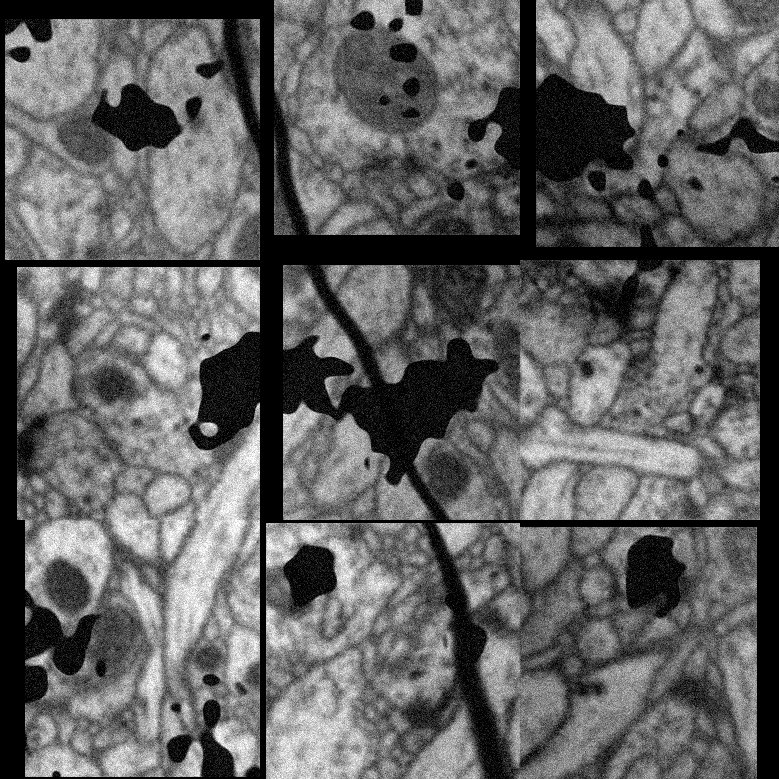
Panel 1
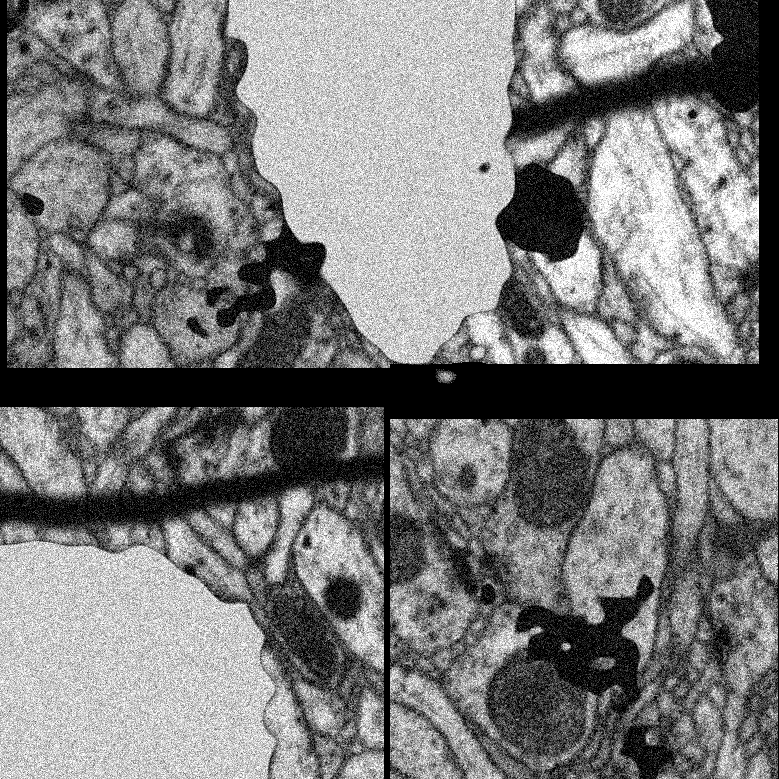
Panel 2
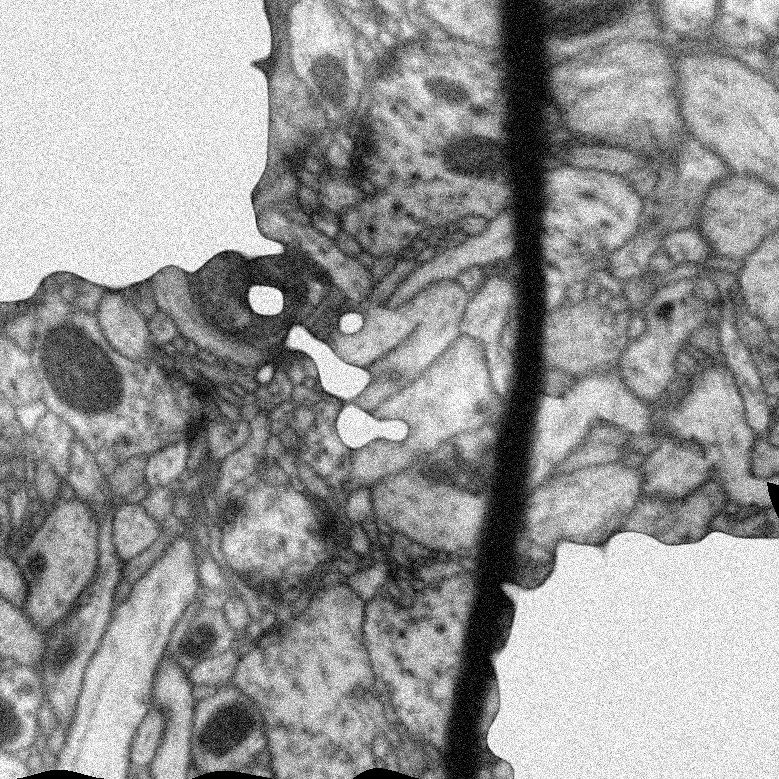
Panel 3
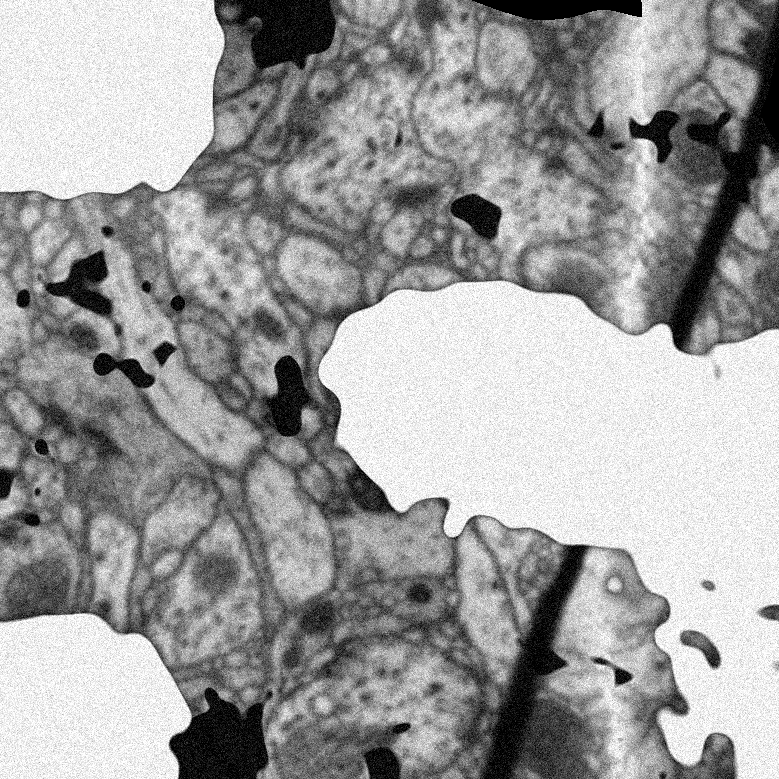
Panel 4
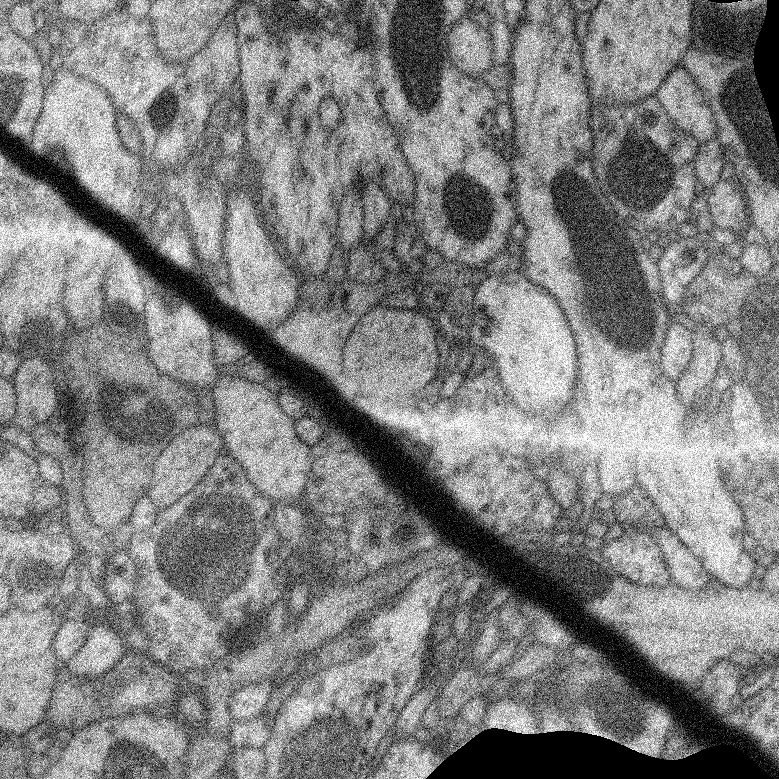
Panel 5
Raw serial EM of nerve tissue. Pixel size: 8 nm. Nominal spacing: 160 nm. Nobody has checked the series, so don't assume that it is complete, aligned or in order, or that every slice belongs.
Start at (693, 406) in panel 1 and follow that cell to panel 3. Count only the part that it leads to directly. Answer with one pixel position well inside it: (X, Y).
(757, 413)

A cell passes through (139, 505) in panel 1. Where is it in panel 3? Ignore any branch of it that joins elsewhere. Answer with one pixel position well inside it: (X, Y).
(133, 532)

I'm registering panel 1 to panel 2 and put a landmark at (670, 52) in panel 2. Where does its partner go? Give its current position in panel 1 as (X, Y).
(490, 429)

